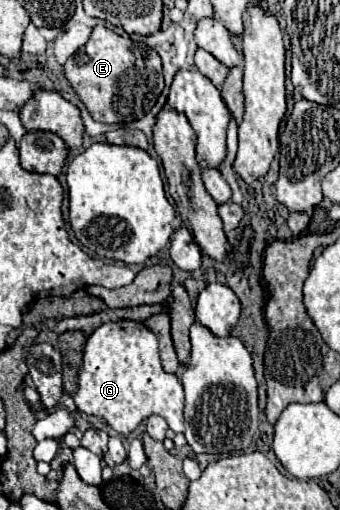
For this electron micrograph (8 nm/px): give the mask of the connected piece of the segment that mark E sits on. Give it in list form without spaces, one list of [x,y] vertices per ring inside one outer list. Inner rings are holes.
[[[96,25],[90,41],[66,61],[64,73],[94,121],[128,125],[144,117],[142,101],[148,91],[146,71],[142,65],[142,55],[136,51],[136,45],[128,35],[120,35],[106,25]]]

